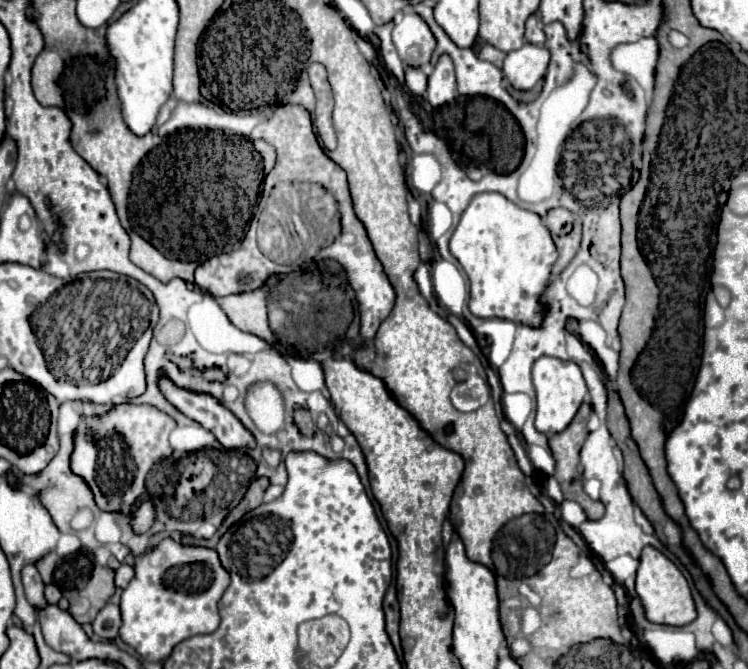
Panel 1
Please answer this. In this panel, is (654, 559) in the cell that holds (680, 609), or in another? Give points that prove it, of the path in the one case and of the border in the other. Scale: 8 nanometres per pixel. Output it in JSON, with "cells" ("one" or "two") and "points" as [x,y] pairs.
{"cells":"one","points":[[668,583]]}

